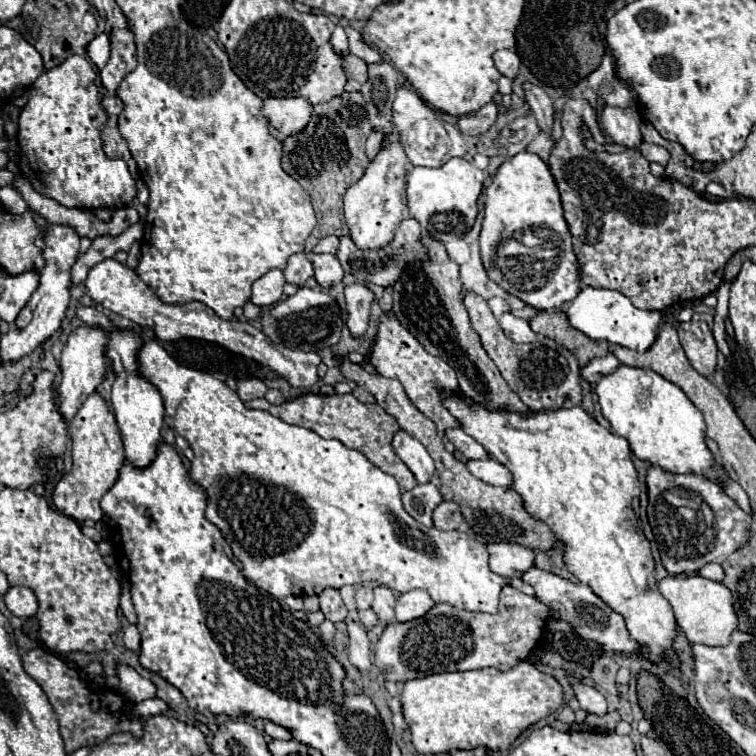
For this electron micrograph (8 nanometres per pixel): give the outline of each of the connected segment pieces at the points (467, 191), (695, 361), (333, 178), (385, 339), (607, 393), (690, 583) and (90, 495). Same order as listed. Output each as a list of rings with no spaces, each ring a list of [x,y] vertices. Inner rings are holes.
[[[458,157],[450,159],[446,165],[438,169],[414,167],[408,175],[408,187],[406,187],[408,211],[422,225],[422,229],[438,241],[448,239],[446,235],[464,237],[476,221],[482,183],[484,183],[484,173],[466,159]]]
[[[690,321],[680,323],[678,327],[682,349],[690,361],[690,365],[704,377],[716,373],[718,347],[712,337],[712,329],[706,321]]]
[[[344,93],[326,103],[314,105],[310,123],[300,133],[286,137],[282,167],[292,179],[296,179],[308,191],[318,219],[312,235],[306,241],[306,249],[304,249],[306,253],[312,253],[318,241],[328,235],[338,235],[338,237],[350,235],[344,223],[342,197],[346,189],[360,179],[360,167],[368,167],[364,143],[370,131],[372,127],[368,123],[366,109],[360,97],[352,93]]]
[[[384,313],[378,321],[378,329],[376,329],[376,341],[370,353],[370,363],[374,365],[376,373],[382,377],[394,377],[402,383],[408,399],[416,405],[418,411],[422,411],[428,419],[432,419],[438,427],[438,435],[444,437],[448,429],[454,427],[462,427],[458,423],[458,419],[442,405],[442,395],[452,395],[458,391],[458,379],[454,375],[454,369],[444,361],[438,359],[434,355],[430,355],[422,343],[418,343],[418,339],[414,339],[414,335],[410,335],[410,331],[406,331],[406,327],[402,327],[402,323],[398,323],[394,313]]]
[[[620,365],[614,373],[598,381],[596,395],[602,415],[610,421],[612,433],[628,439],[638,459],[650,461],[670,473],[702,473],[718,483],[726,477],[722,467],[714,467],[714,455],[704,443],[706,423],[702,413],[678,385],[650,369]]]
[[[688,575],[684,579],[666,577],[658,583],[658,589],[672,605],[674,617],[690,643],[702,643],[708,647],[730,643],[732,631],[738,627],[738,617],[732,607],[732,595],[728,587],[698,575]]]
[[[94,391],[84,401],[84,405],[78,409],[74,419],[70,421],[70,435],[72,435],[74,467],[70,473],[62,477],[62,481],[58,481],[52,495],[54,505],[58,511],[62,511],[64,515],[76,521],[86,521],[86,519],[100,521],[104,515],[100,507],[100,499],[116,483],[126,457],[124,457],[124,447],[122,447],[114,413],[98,391]]]

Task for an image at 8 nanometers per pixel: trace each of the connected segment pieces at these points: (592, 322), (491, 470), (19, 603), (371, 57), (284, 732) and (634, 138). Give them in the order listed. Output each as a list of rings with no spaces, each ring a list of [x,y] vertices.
[[[584,287],[580,295],[566,307],[566,315],[570,319],[570,325],[590,339],[606,339],[612,345],[622,345],[638,353],[644,353],[654,345],[662,319],[658,311],[644,311],[634,307],[632,301],[620,291],[594,287]]]
[[[486,459],[486,461],[468,461],[466,463],[470,473],[478,477],[480,481],[496,487],[512,487],[512,475],[508,467],[498,463],[496,459]]]
[[[10,587],[10,591],[4,595],[4,603],[12,615],[22,617],[22,619],[32,617],[38,609],[38,601],[34,593],[26,587]]]
[[[346,27],[346,35],[348,35],[348,43],[350,43],[350,53],[352,55],[364,59],[366,63],[380,63],[382,61],[382,55],[378,51],[374,51],[372,47],[362,43],[360,31],[356,31],[352,27]]]
[[[266,721],[266,723],[264,723],[264,731],[266,731],[272,739],[282,739],[282,741],[294,739],[292,733],[290,733],[290,729],[286,729],[286,727],[282,727],[282,725],[276,725],[276,723],[272,723],[272,721]]]
[[[604,107],[602,111],[602,129],[618,145],[638,147],[642,143],[640,123],[642,117],[632,107]]]

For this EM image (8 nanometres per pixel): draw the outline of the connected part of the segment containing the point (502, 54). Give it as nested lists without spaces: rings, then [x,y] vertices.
[[[502,49],[502,51],[496,51],[494,55],[494,63],[498,67],[498,71],[508,77],[508,79],[516,79],[518,77],[518,71],[520,71],[520,59],[514,51],[508,51],[508,49]]]

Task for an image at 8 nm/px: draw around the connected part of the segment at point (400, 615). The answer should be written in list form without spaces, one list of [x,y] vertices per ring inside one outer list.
[[[414,589],[408,593],[402,593],[396,603],[396,621],[412,621],[422,617],[426,611],[430,611],[434,601],[430,595],[422,589]]]

